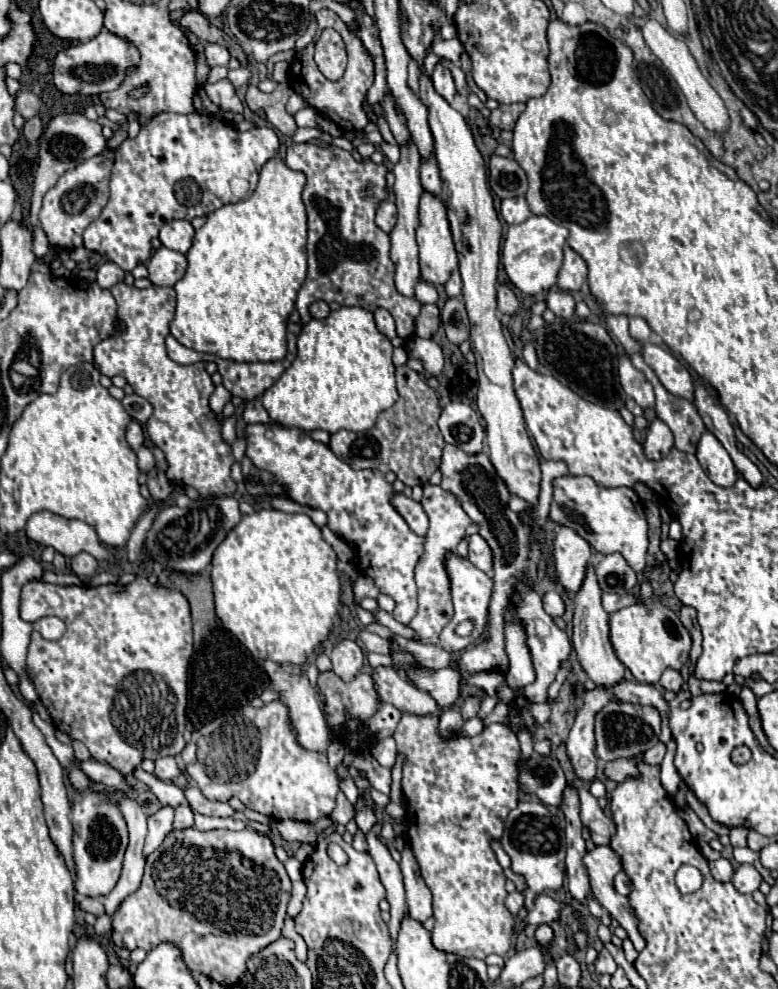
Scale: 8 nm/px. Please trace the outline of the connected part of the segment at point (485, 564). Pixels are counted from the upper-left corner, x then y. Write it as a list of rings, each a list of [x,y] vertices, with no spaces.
[[[470,535],[468,537],[470,545],[470,553],[468,553],[468,559],[482,571],[486,571],[488,575],[492,575],[492,563],[494,563],[494,555],[490,551],[490,545],[480,537],[480,535]]]

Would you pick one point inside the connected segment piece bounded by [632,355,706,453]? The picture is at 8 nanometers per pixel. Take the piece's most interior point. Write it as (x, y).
(681, 416)

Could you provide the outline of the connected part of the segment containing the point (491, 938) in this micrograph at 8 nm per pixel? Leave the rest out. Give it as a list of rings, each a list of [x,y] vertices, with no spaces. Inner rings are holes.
[[[406,715],[396,727],[394,739],[398,753],[404,755],[402,765],[402,791],[408,805],[408,841],[418,859],[422,879],[434,895],[434,919],[432,943],[446,953],[458,953],[462,957],[486,959],[490,953],[506,955],[510,949],[514,915],[506,909],[506,877],[496,861],[490,843],[502,837],[506,815],[518,805],[518,759],[520,745],[512,729],[504,723],[490,723],[480,735],[464,737],[460,733],[444,737],[440,733],[438,715]]]

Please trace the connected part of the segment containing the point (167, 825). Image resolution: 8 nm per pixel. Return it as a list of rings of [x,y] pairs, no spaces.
[[[160,807],[156,813],[148,817],[148,835],[146,835],[146,845],[144,845],[144,857],[150,855],[154,849],[160,847],[164,837],[172,831],[172,819],[174,819],[174,809],[172,807]]]

